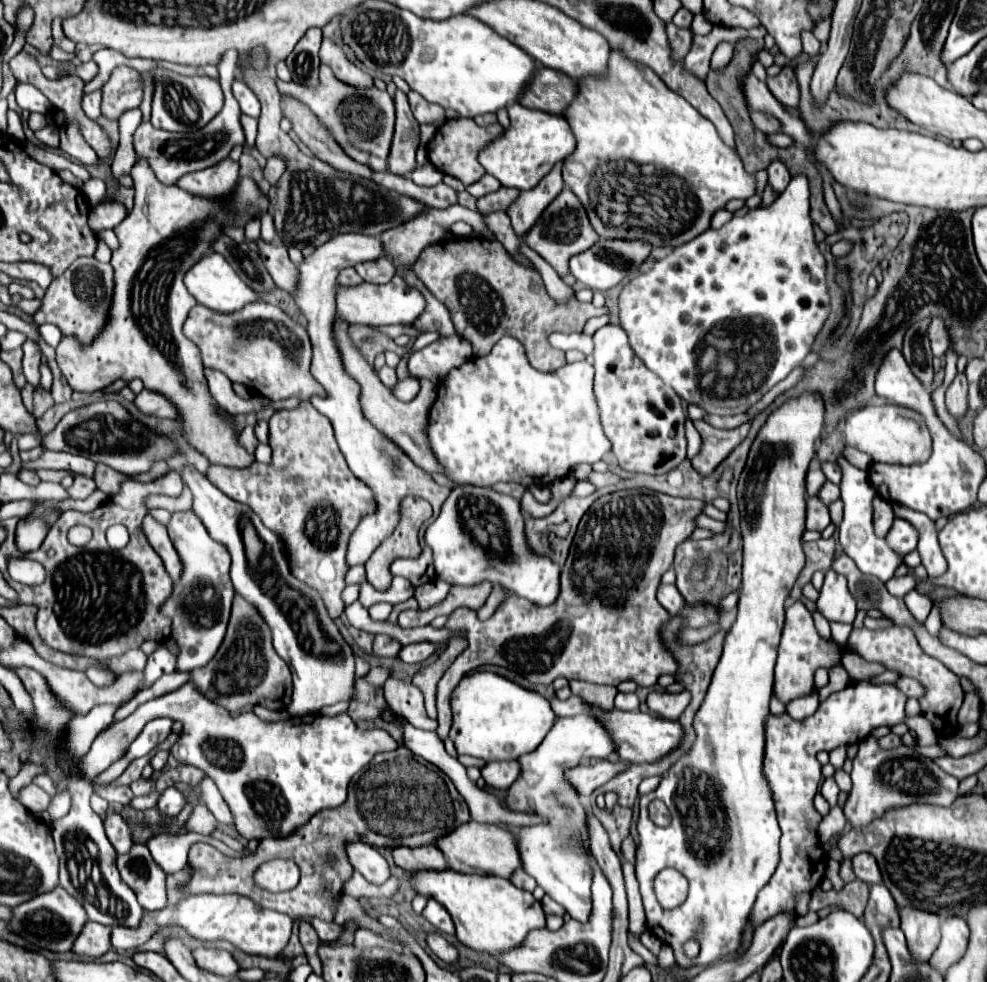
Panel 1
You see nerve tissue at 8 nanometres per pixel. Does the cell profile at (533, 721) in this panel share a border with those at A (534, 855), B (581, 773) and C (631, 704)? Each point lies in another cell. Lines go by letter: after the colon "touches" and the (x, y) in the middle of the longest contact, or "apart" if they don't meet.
A: touches (541, 742)
B: apart
C: apart

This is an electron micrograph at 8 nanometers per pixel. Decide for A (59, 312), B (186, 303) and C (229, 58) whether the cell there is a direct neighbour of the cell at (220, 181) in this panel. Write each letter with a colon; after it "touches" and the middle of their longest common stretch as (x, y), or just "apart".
A: apart
B: touches (206, 195)
C: touches (201, 169)

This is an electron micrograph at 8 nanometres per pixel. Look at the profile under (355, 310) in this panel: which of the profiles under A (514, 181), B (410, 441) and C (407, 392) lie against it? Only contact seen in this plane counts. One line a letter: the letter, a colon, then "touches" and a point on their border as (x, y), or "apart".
A: apart
B: touches (343, 319)
C: apart

